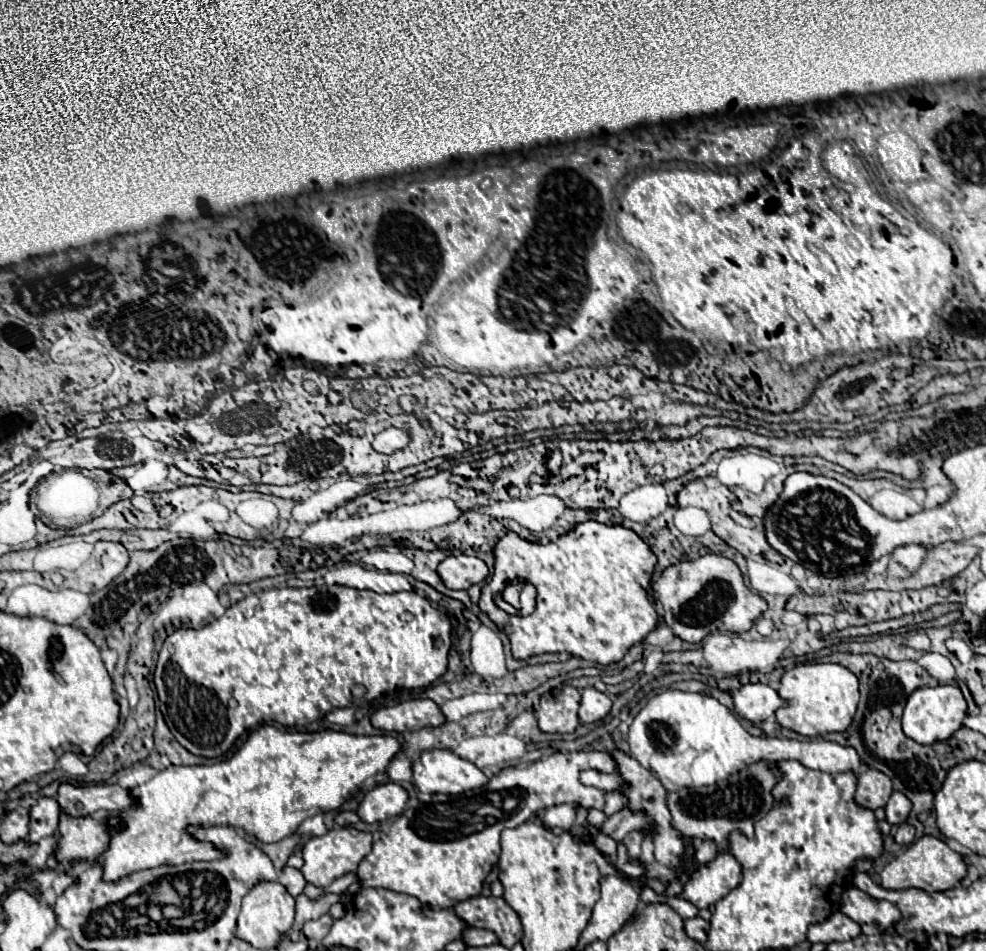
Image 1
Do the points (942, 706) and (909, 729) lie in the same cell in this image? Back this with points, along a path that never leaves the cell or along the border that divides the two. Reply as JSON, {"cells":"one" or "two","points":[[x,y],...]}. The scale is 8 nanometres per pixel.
{"cells":"one","points":[[932,704],[912,719]]}

